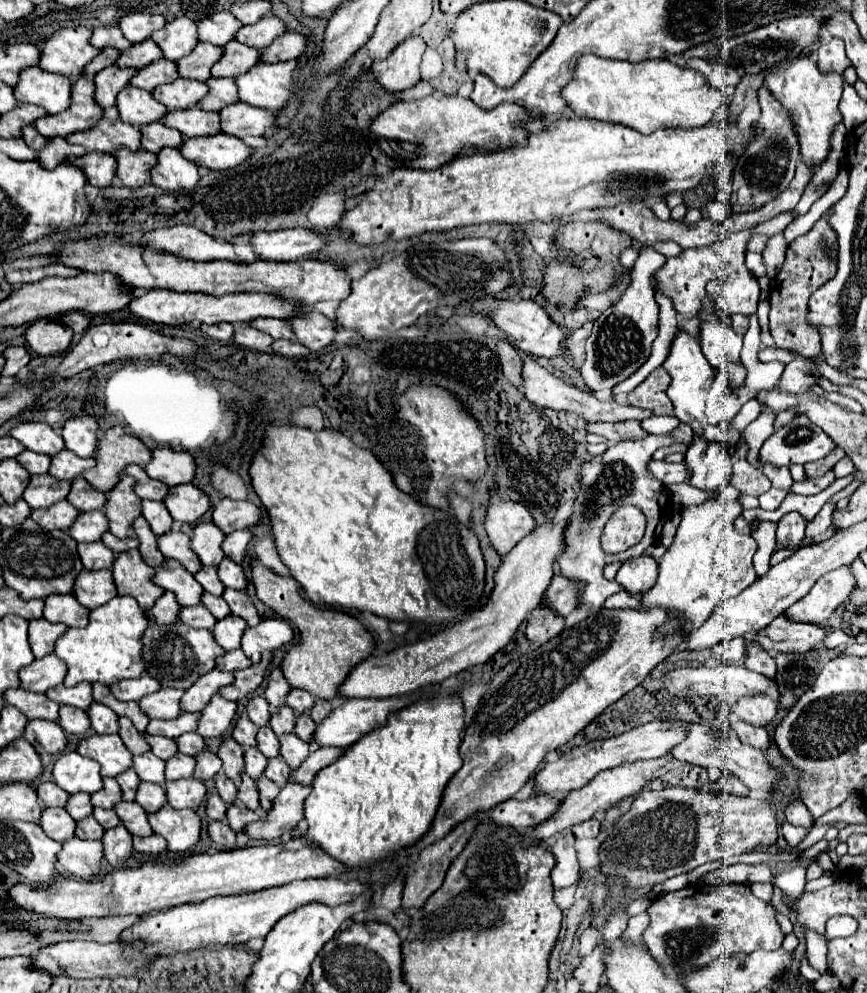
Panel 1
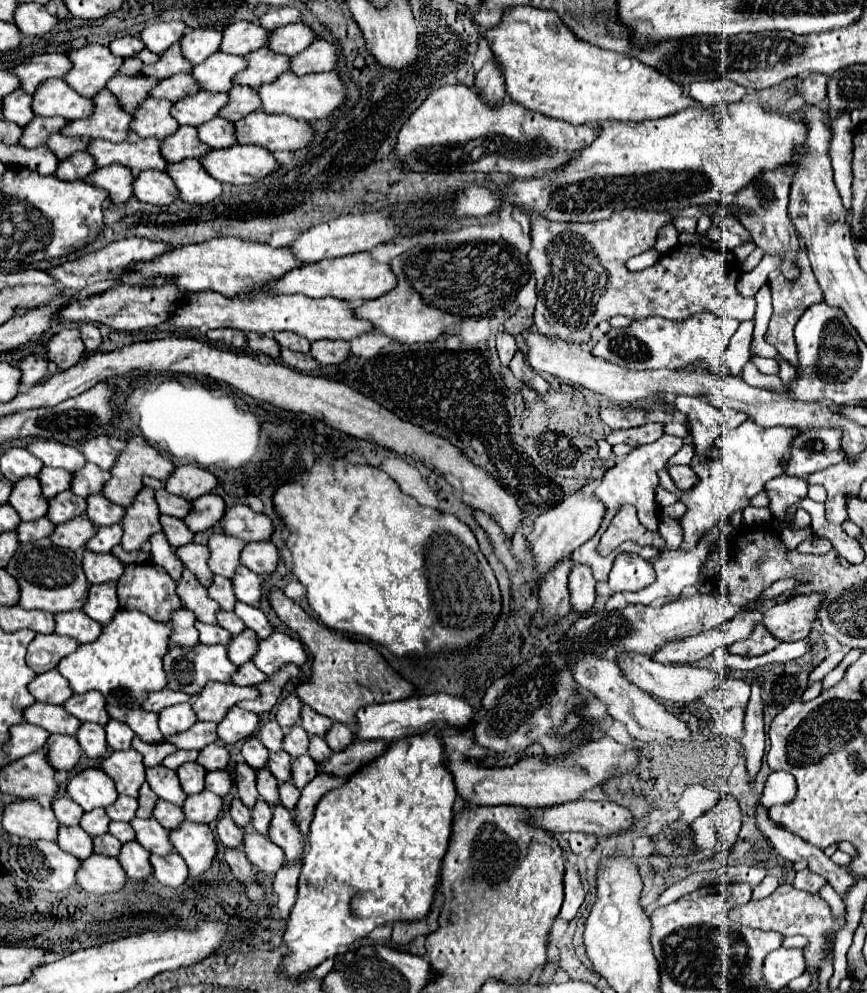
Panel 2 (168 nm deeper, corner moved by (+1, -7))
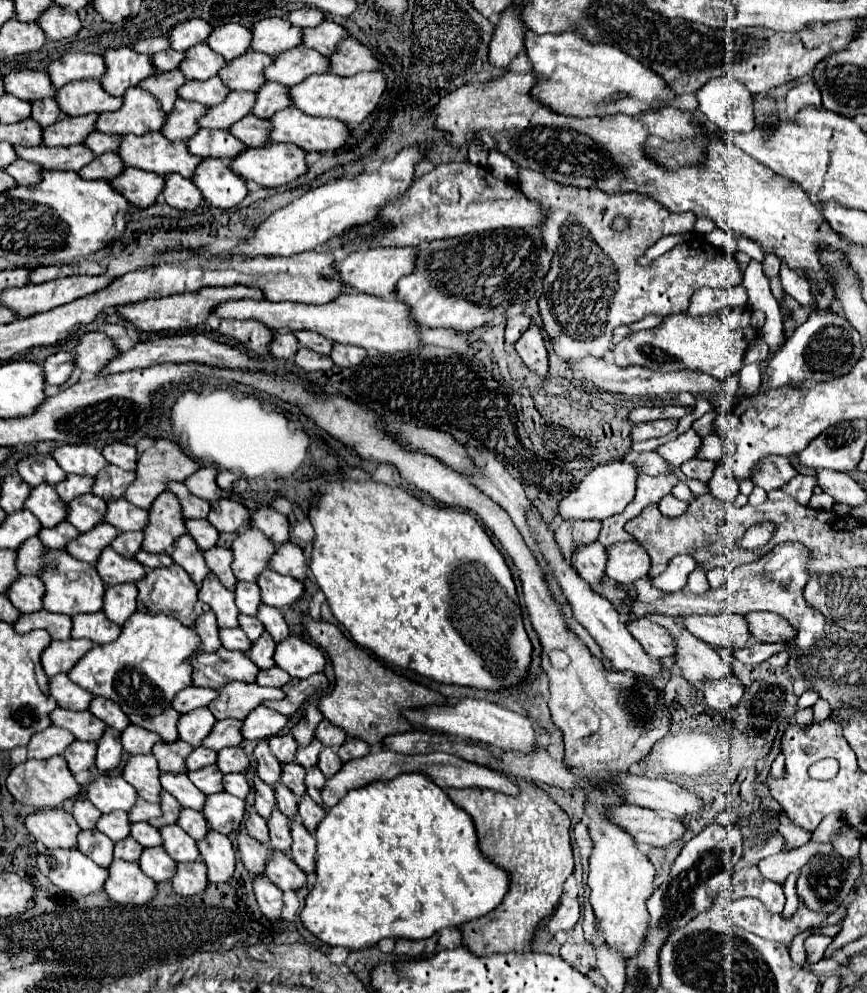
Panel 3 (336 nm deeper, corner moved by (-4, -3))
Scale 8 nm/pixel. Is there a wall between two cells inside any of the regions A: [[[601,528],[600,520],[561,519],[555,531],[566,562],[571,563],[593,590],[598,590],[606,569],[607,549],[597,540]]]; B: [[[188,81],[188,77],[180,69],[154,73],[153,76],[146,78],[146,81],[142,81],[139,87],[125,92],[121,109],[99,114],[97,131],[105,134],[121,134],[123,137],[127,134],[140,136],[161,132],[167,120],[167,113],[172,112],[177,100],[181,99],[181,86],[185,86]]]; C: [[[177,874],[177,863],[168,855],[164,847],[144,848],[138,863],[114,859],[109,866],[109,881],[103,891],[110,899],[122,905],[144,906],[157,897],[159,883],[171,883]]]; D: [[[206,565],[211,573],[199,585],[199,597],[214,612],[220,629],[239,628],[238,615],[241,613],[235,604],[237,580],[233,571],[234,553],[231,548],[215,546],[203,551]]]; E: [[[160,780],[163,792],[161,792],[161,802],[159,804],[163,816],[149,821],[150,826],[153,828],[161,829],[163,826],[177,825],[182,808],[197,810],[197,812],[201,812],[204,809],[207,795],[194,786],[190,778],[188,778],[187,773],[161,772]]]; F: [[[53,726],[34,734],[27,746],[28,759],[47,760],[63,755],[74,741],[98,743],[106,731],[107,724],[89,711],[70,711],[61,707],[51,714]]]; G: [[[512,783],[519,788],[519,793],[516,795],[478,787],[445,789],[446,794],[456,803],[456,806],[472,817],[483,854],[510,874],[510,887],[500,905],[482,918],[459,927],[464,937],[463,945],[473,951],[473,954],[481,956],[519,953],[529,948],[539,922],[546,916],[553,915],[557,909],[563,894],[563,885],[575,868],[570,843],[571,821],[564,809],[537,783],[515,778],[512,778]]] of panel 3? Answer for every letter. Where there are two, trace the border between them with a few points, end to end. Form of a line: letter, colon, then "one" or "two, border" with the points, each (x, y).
A: two, border (596, 540), (579, 545), (571, 553), (571, 562)
B: two, border (139, 87), (149, 91), (159, 101), (161, 108), (166, 113)
C: two, border (138, 863), (139, 867), (158, 883)
D: two, border (211, 573), (221, 582), (232, 592)
E: two, border (163, 790), (165, 789), (182, 807)
F: two, border (53, 725), (55, 724), (67, 729), (77, 739)
G: one

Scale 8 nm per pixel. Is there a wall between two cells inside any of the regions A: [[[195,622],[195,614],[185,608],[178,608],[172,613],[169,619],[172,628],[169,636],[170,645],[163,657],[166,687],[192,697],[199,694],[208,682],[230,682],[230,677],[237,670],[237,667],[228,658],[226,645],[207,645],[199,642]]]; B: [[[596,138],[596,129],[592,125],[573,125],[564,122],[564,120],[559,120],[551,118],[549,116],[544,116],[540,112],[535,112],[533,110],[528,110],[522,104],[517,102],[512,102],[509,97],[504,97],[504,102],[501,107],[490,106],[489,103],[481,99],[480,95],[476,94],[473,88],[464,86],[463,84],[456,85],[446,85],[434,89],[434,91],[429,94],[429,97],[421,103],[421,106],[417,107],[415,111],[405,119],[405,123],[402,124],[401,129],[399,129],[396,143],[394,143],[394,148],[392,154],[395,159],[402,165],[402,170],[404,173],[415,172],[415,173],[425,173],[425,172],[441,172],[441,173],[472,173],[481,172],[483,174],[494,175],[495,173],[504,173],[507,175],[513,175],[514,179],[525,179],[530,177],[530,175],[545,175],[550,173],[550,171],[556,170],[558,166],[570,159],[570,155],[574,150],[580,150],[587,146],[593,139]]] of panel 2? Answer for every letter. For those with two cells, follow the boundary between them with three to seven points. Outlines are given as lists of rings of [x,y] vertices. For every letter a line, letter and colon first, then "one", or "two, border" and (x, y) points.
A: two, border (199, 642), (192, 645), (170, 643)
B: one

